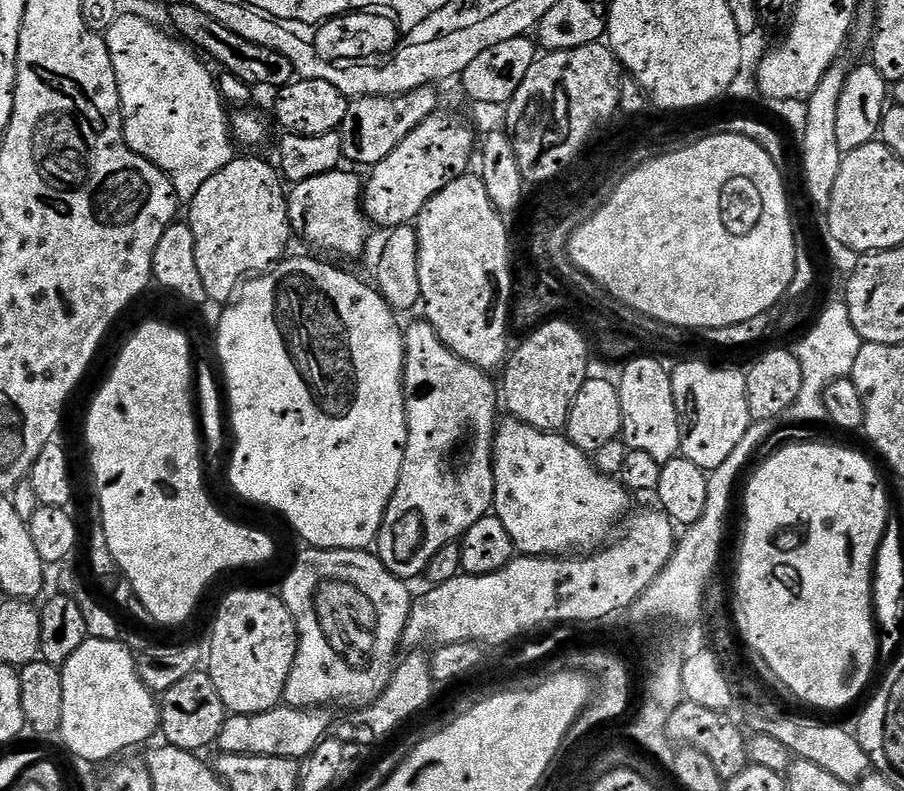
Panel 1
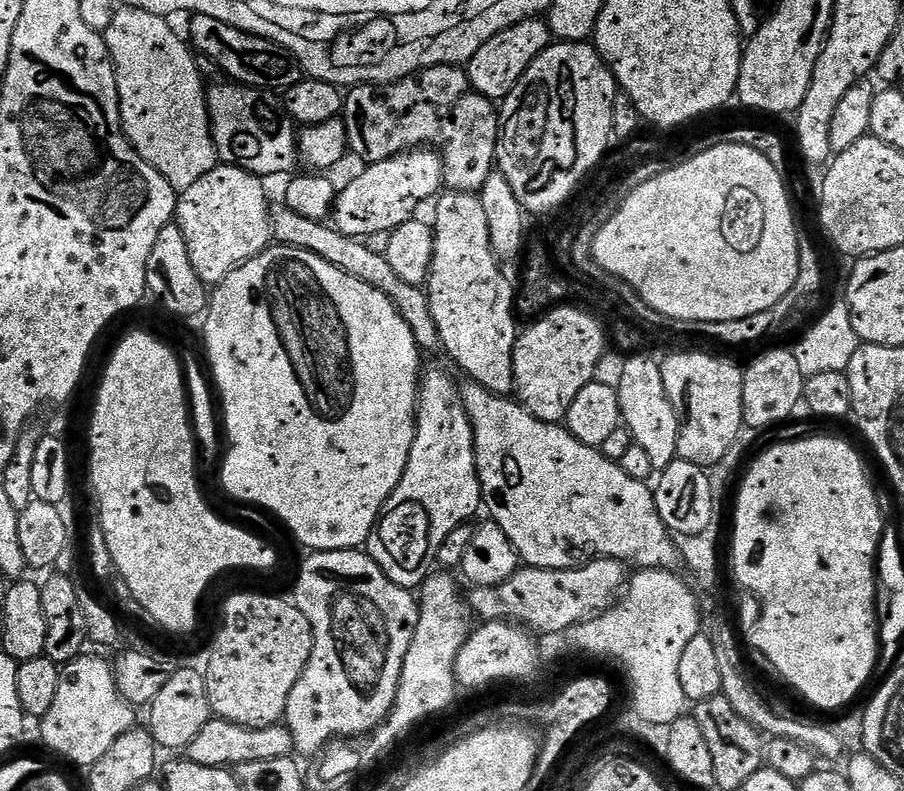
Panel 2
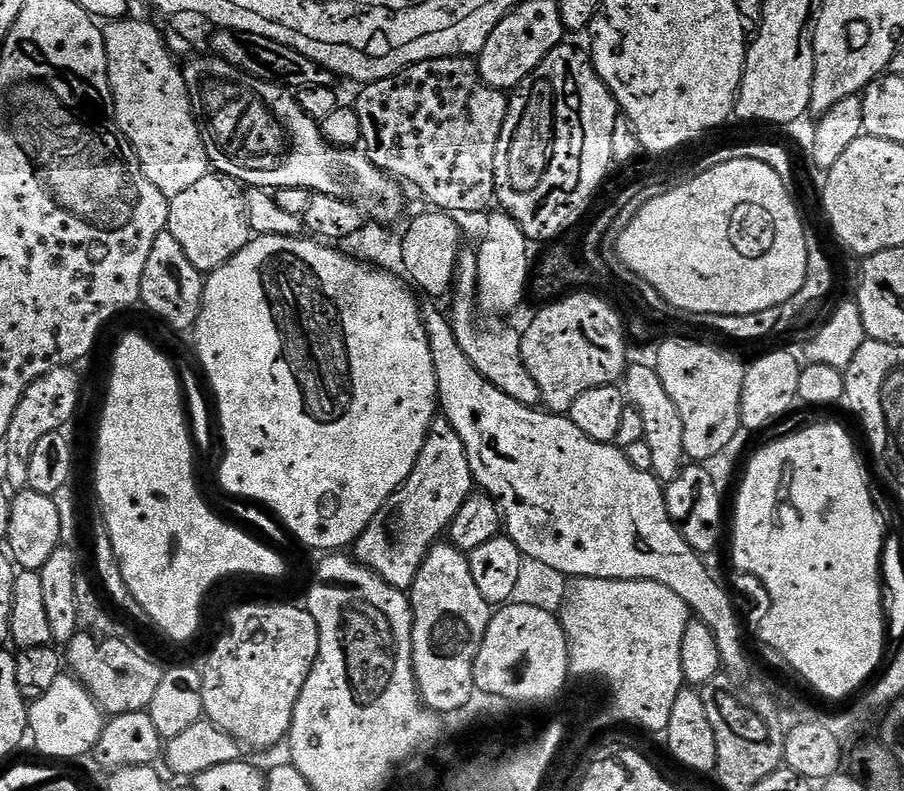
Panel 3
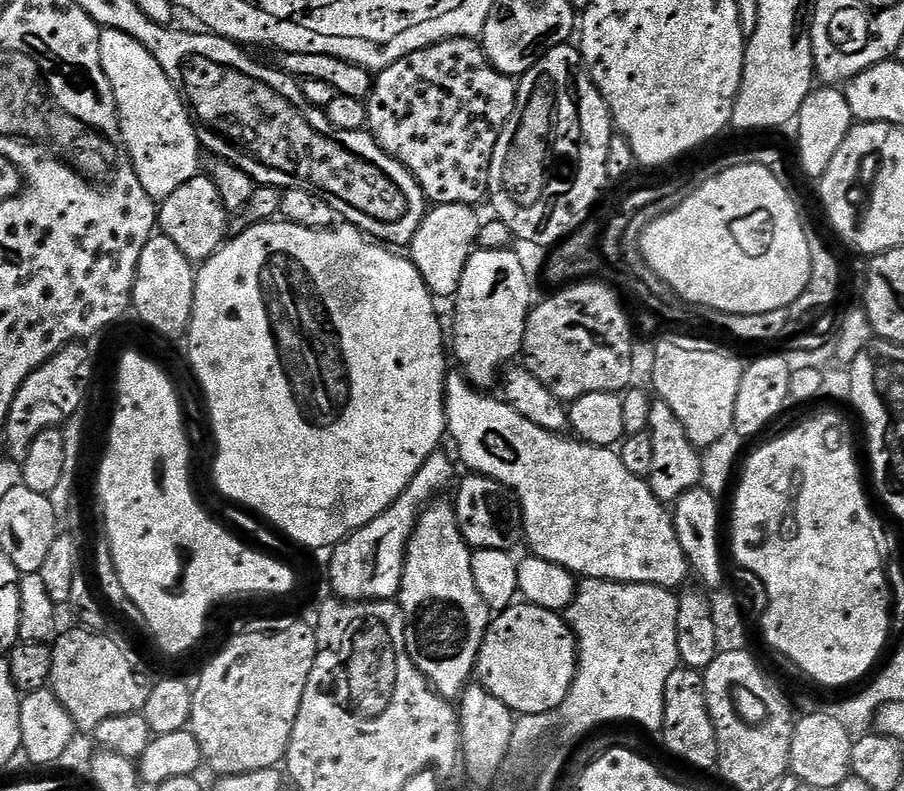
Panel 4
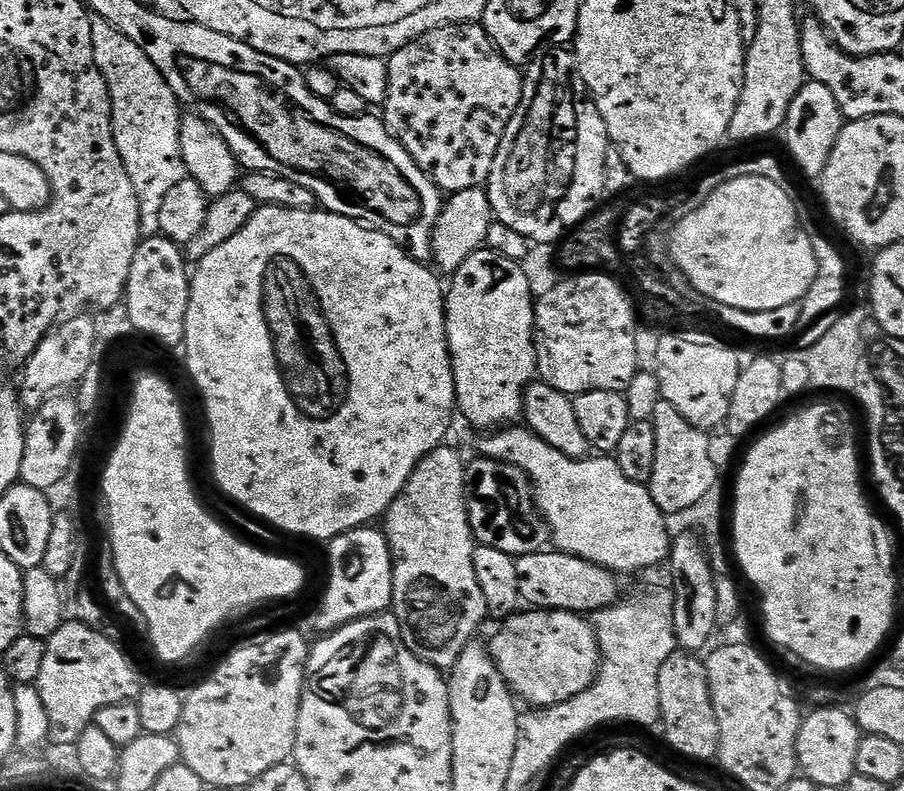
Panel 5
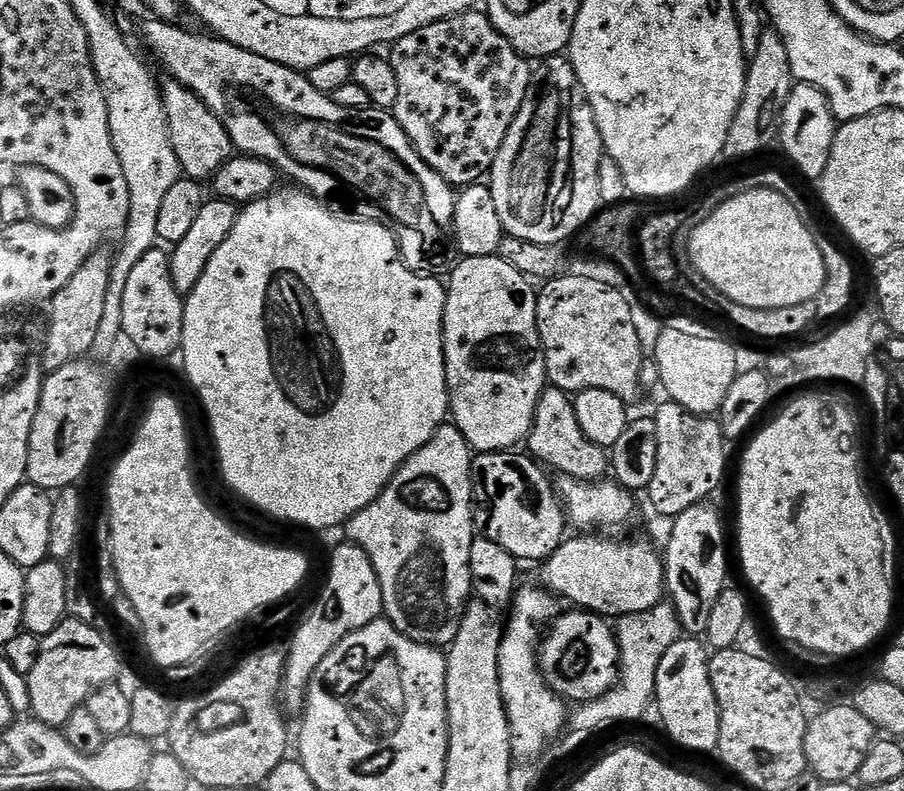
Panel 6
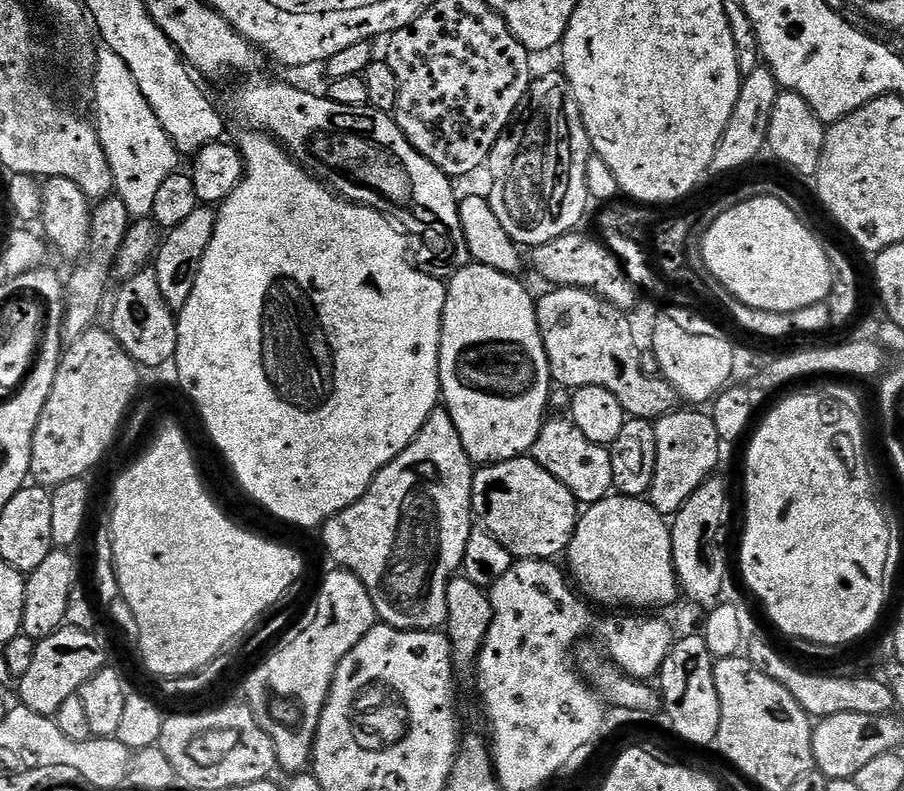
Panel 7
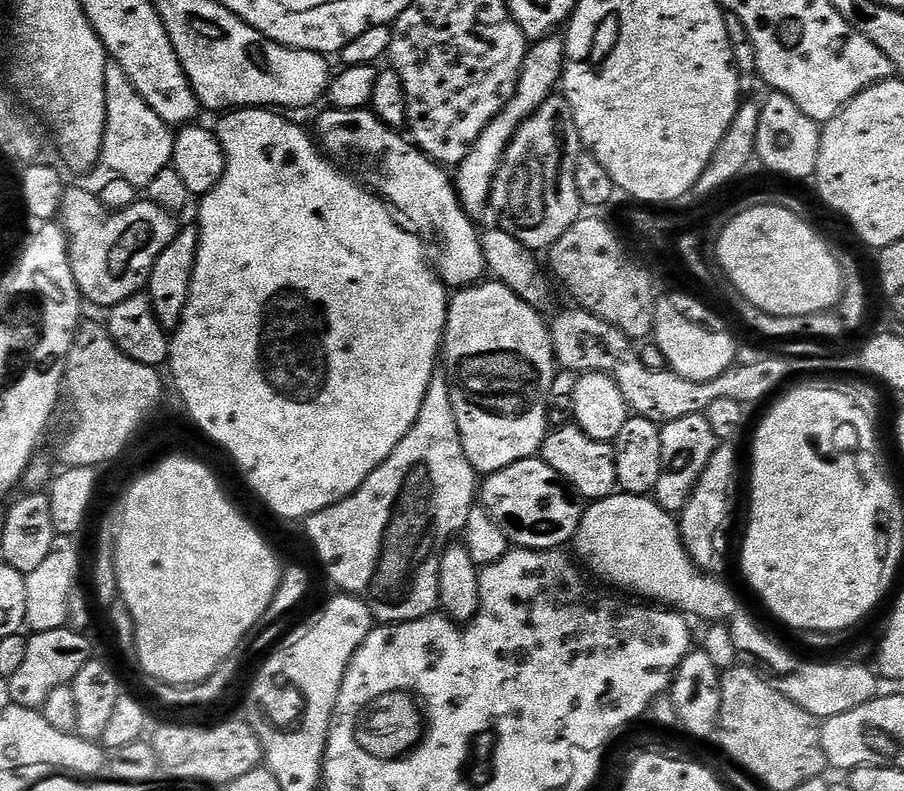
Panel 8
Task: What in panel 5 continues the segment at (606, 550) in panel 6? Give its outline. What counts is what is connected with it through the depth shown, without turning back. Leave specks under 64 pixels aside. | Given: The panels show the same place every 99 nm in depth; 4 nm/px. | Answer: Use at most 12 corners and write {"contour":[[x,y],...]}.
{"contour":[[559,550],[516,557],[529,609],[595,614],[617,573]]}

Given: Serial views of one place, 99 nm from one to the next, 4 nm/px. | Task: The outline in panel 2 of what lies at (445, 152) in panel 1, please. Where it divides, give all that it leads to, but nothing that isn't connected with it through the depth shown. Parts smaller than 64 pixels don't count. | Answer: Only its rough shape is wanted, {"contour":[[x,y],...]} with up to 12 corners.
{"contour":[[427,146],[369,164],[339,189],[336,231],[391,234],[444,184]]}

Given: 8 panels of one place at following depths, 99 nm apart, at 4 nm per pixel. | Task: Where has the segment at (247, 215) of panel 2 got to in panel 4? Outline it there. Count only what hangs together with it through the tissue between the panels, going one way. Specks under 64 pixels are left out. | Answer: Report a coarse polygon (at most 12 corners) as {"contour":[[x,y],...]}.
{"contour":[[207,174],[159,201],[158,228],[188,260],[225,243],[230,213]]}

